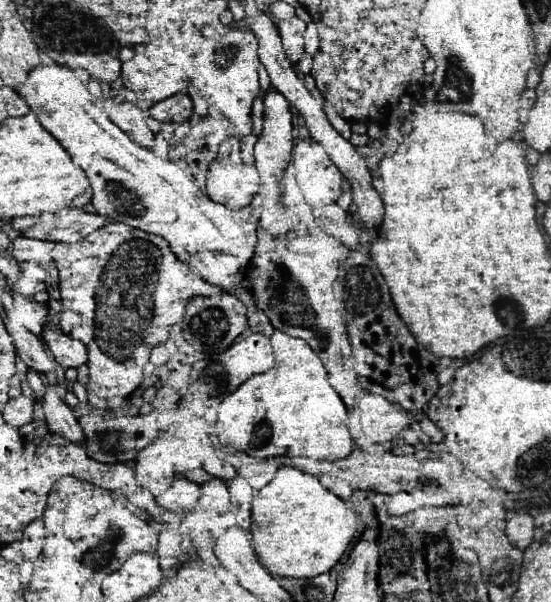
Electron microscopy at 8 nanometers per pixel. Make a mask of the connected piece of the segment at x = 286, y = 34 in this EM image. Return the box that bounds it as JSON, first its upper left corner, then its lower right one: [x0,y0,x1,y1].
[279,19,305,61]

